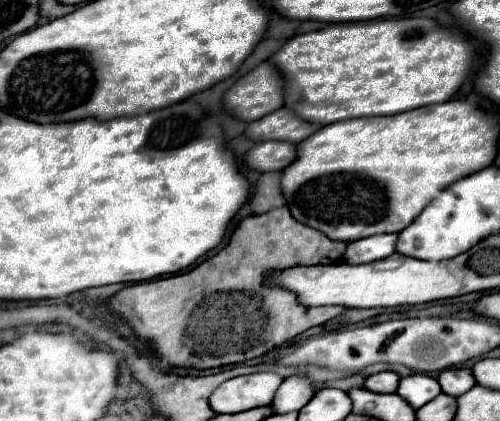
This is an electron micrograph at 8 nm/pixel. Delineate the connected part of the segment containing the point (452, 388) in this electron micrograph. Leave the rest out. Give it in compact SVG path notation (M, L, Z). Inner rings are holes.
M448 368L448 370L440 372L438 384L442 386L444 394L460 396L460 394L468 392L476 384L476 380L472 376L472 370L468 370L468 368Z

